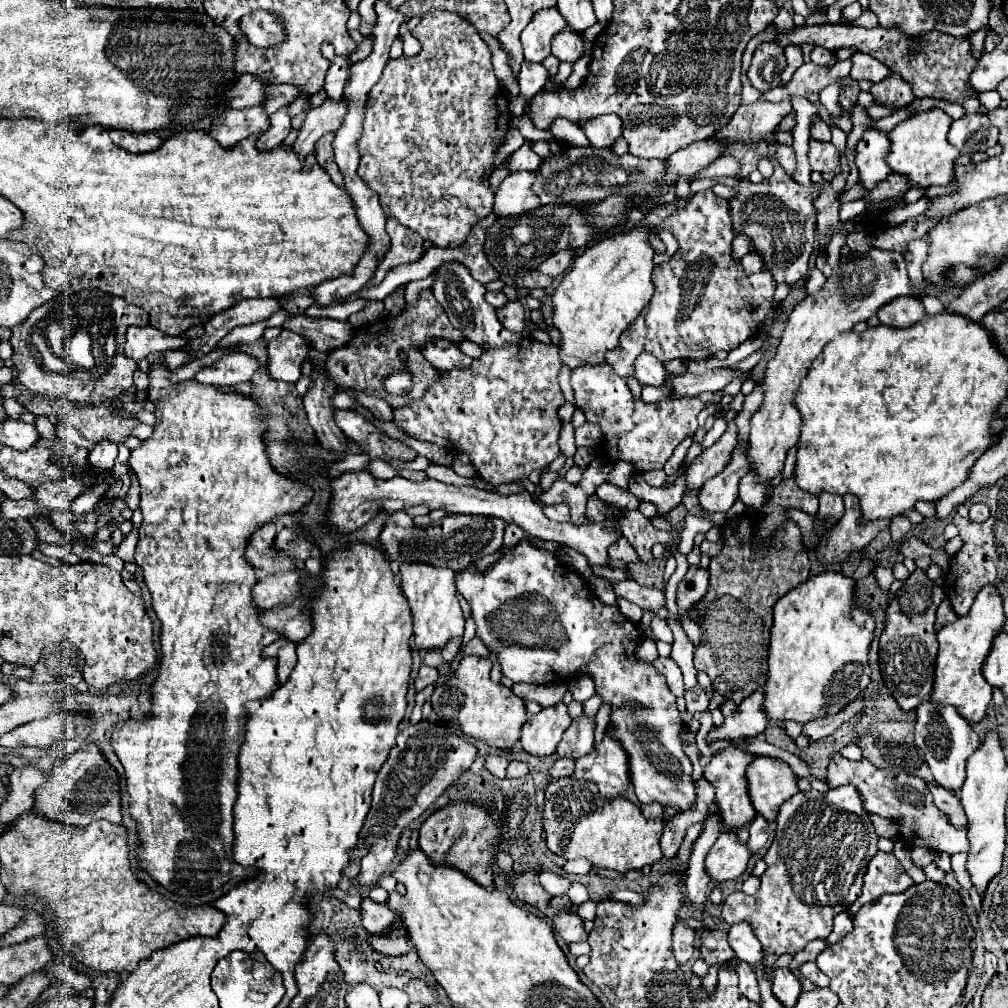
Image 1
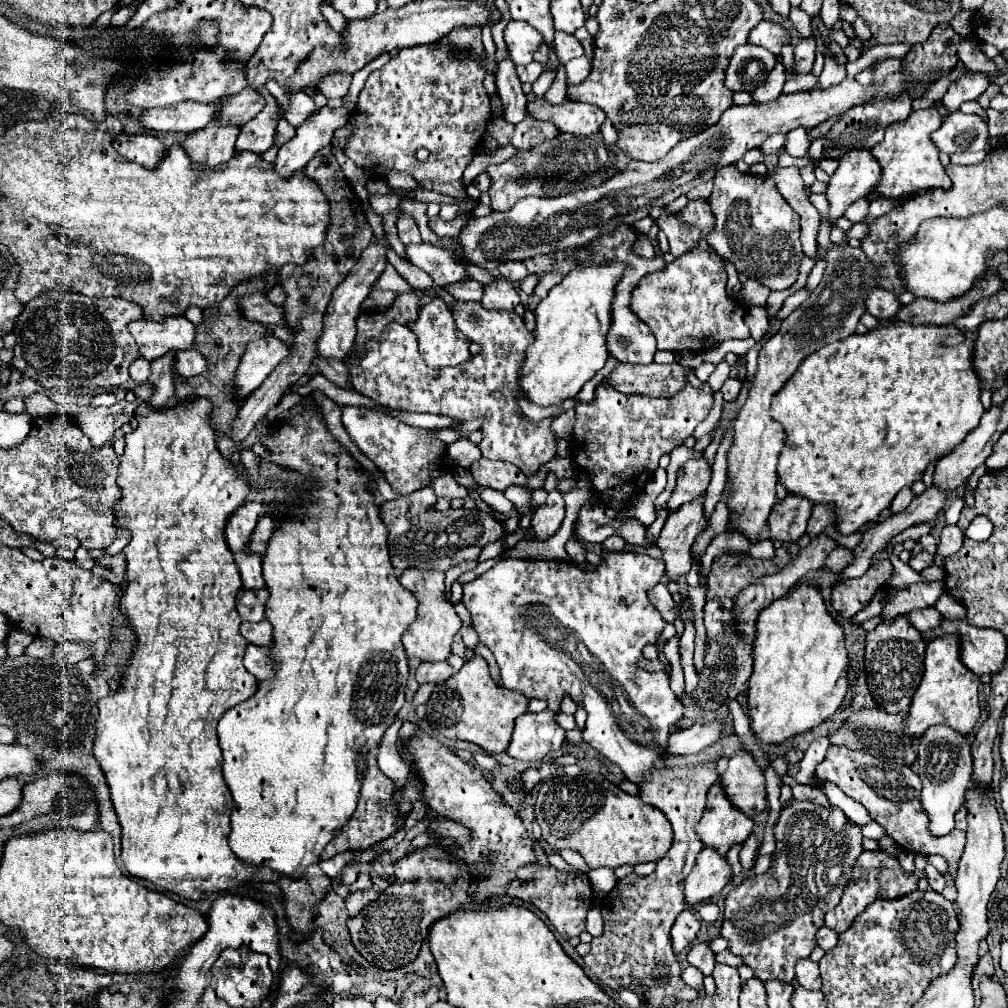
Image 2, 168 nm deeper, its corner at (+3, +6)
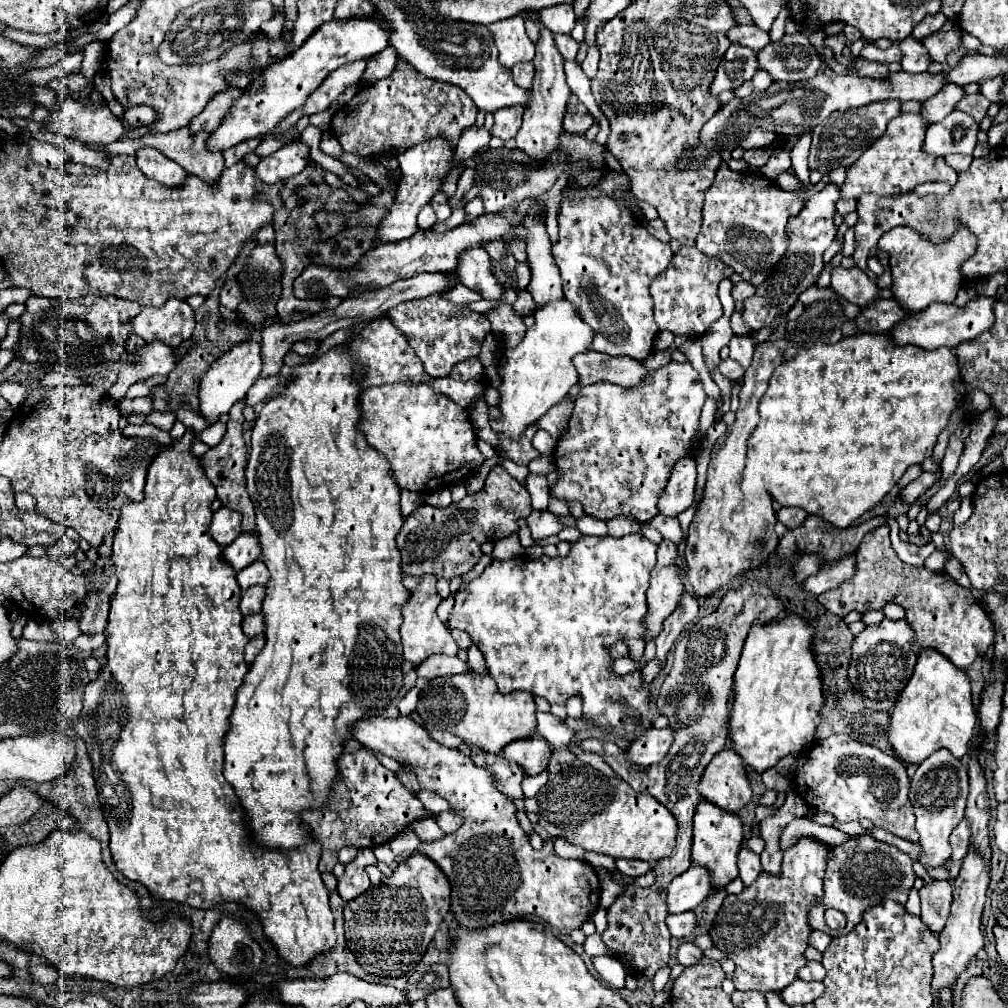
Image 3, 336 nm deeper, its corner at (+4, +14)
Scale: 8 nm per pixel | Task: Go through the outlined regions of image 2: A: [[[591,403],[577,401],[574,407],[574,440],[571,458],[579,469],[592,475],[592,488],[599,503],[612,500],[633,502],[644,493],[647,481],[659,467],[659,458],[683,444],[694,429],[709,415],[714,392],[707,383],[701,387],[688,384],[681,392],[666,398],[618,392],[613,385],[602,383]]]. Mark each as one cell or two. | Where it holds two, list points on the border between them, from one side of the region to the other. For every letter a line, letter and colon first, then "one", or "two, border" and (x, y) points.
A: one

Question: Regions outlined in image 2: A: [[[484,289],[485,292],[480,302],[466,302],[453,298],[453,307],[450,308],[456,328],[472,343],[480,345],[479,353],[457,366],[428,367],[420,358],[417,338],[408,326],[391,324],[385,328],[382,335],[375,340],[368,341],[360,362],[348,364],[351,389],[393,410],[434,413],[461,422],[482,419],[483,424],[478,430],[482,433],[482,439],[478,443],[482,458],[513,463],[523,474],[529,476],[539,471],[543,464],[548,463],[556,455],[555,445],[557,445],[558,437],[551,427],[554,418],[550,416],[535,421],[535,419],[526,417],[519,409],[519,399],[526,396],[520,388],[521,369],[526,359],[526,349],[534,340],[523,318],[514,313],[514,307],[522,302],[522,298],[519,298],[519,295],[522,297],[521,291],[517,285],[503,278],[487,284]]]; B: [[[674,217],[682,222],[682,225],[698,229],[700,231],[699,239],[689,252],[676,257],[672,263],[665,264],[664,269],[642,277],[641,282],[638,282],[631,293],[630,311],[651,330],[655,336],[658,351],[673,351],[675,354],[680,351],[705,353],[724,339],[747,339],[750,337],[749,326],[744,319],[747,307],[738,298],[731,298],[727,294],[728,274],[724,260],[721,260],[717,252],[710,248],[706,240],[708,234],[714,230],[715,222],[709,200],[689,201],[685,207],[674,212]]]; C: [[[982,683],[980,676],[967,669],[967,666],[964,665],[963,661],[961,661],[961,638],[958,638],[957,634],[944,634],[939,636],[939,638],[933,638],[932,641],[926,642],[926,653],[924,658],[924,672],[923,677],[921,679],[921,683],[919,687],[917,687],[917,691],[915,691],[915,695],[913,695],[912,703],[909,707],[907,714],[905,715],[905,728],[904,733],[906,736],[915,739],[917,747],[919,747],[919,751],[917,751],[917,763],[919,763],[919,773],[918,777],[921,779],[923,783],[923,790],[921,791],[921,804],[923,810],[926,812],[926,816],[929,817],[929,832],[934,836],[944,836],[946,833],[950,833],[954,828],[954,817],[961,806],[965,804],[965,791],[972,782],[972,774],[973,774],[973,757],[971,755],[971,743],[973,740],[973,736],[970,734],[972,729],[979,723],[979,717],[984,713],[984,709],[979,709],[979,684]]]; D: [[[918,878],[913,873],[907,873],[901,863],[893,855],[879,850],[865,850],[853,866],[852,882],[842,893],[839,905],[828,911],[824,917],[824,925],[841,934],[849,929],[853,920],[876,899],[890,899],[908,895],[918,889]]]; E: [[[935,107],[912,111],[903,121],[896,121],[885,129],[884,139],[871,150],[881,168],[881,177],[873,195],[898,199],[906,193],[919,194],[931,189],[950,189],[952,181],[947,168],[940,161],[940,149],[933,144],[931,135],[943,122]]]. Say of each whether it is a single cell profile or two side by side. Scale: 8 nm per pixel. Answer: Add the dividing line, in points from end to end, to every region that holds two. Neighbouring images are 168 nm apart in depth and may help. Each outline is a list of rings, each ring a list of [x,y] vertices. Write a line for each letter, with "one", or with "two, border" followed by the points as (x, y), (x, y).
A: two, border (480, 301), (488, 309), (513, 311)
B: one
C: two, border (969, 734), (959, 732), (947, 724), (938, 723), (932, 724), (920, 737), (915, 739)
D: one
E: one

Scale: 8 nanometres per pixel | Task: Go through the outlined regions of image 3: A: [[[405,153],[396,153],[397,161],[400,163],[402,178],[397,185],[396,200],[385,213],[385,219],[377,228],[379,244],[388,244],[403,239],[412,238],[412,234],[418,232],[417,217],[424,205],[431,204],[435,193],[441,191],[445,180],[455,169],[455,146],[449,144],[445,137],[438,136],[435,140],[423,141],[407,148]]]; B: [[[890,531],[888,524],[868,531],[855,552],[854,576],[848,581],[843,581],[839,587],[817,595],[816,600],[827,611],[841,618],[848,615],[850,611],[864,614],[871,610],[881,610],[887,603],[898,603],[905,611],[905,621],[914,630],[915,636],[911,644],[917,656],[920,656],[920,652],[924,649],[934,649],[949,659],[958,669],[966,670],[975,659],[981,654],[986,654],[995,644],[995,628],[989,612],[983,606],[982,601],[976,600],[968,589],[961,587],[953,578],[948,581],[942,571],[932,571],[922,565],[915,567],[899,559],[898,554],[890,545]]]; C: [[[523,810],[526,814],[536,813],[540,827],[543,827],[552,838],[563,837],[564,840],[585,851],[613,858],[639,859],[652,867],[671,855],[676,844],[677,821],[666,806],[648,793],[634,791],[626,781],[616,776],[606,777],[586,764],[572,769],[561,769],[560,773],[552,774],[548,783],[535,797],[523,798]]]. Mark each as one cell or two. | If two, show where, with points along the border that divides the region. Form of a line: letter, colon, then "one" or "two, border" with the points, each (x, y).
A: one
B: one
C: one

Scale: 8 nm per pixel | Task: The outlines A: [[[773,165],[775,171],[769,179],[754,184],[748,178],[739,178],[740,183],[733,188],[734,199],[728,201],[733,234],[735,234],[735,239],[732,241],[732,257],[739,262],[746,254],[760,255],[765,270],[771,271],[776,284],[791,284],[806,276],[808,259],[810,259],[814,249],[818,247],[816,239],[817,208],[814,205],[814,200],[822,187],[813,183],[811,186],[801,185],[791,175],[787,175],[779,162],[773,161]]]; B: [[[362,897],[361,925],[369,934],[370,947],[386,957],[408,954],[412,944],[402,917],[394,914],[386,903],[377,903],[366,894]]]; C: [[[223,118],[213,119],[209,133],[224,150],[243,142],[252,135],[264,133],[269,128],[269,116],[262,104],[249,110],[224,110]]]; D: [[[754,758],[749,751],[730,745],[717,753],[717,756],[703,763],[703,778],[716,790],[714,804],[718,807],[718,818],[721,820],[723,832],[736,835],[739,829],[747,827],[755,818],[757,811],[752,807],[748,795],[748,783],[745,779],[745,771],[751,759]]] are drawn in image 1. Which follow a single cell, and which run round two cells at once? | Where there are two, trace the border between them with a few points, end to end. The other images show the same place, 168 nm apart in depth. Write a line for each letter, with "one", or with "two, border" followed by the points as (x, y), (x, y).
A: two, border (735, 236), (743, 232), (751, 242), (751, 252)
B: two, border (397, 916), (388, 928), (381, 933), (369, 934)
C: one
D: one

